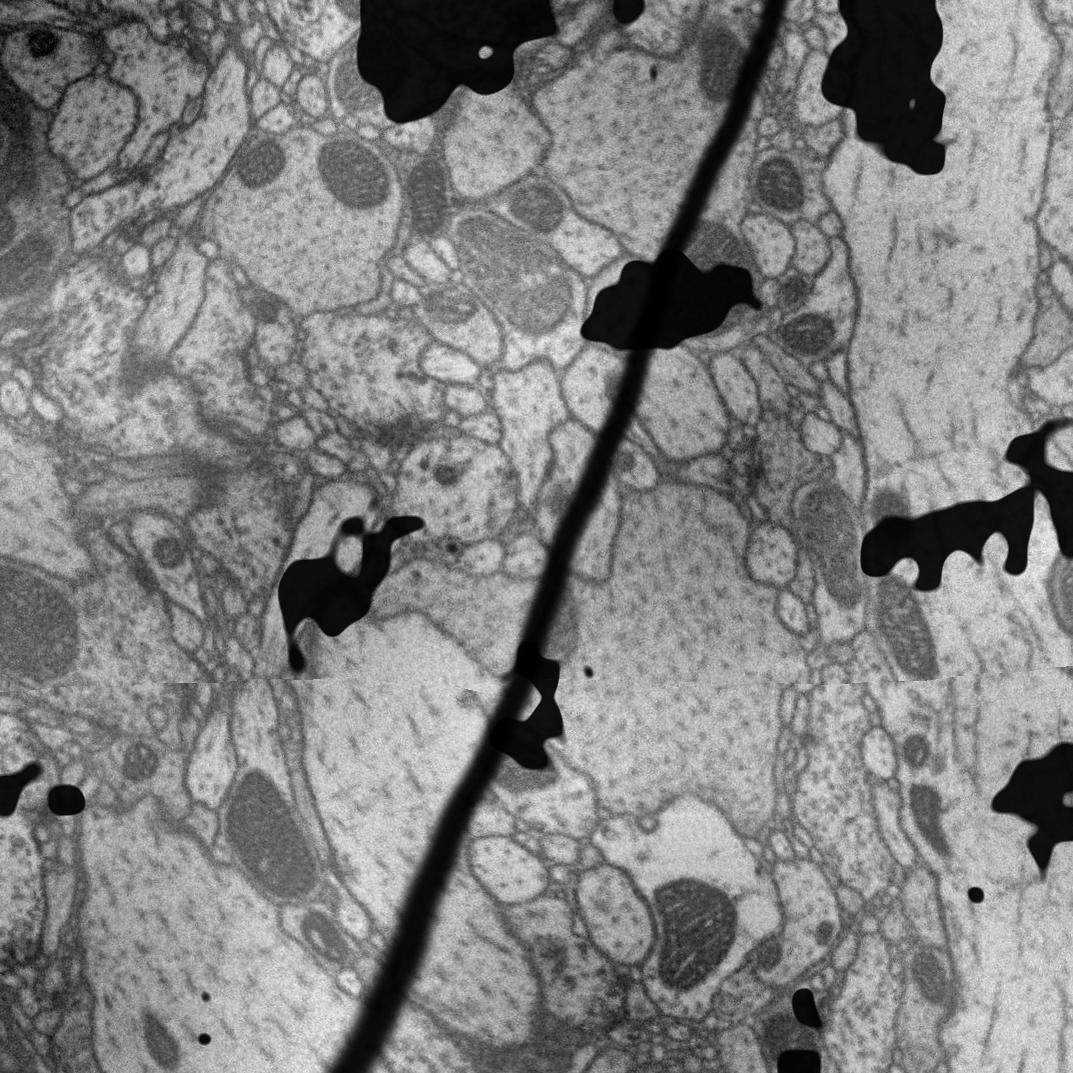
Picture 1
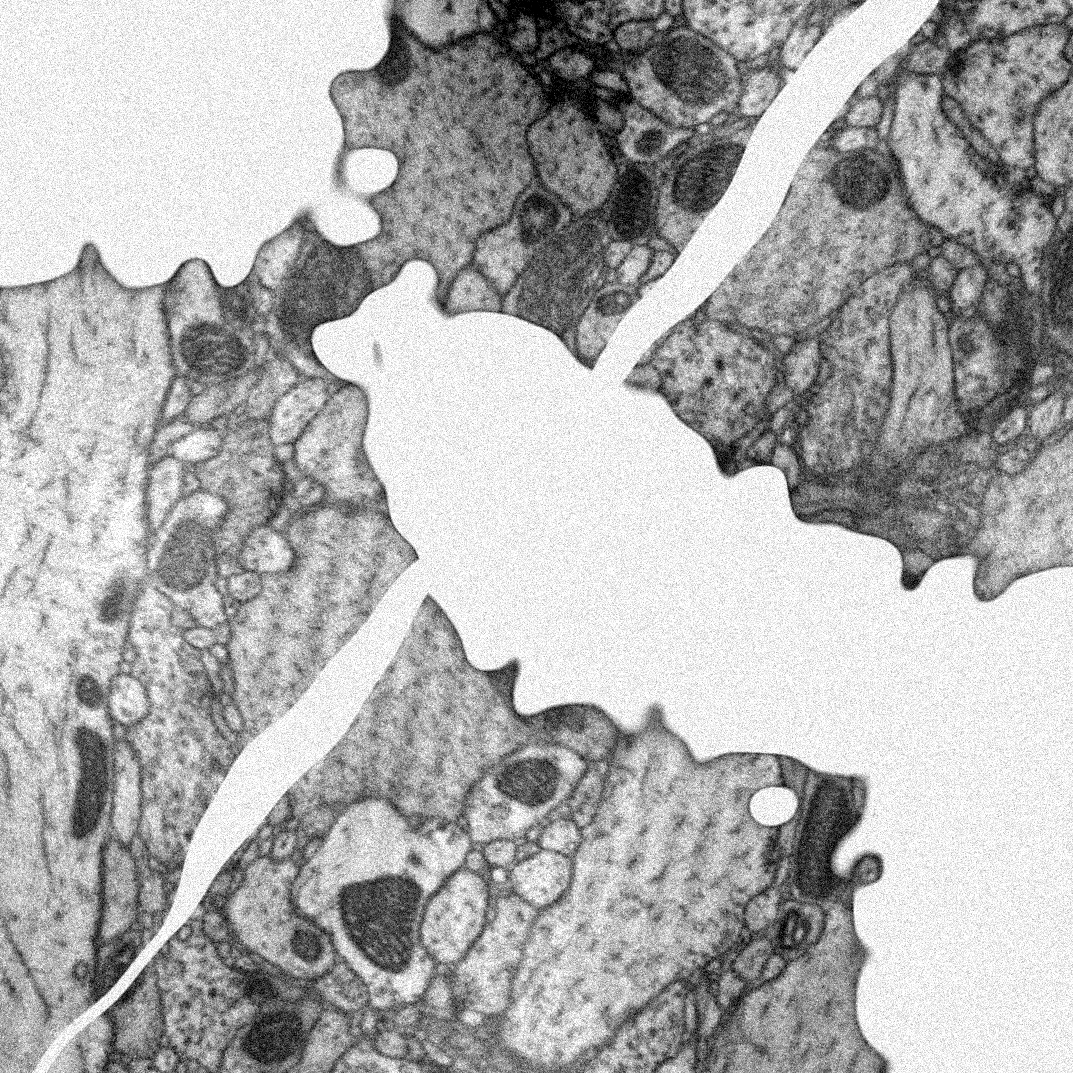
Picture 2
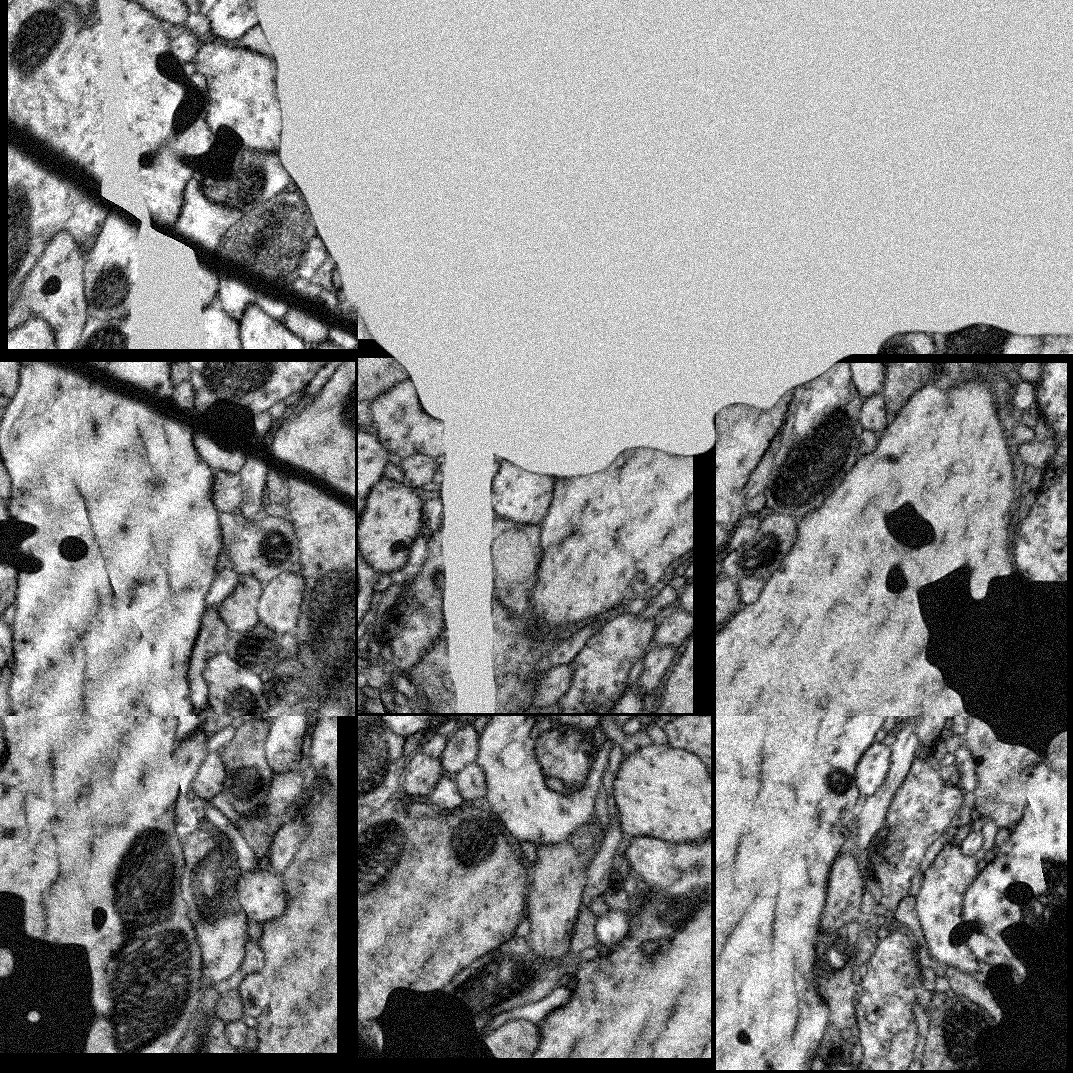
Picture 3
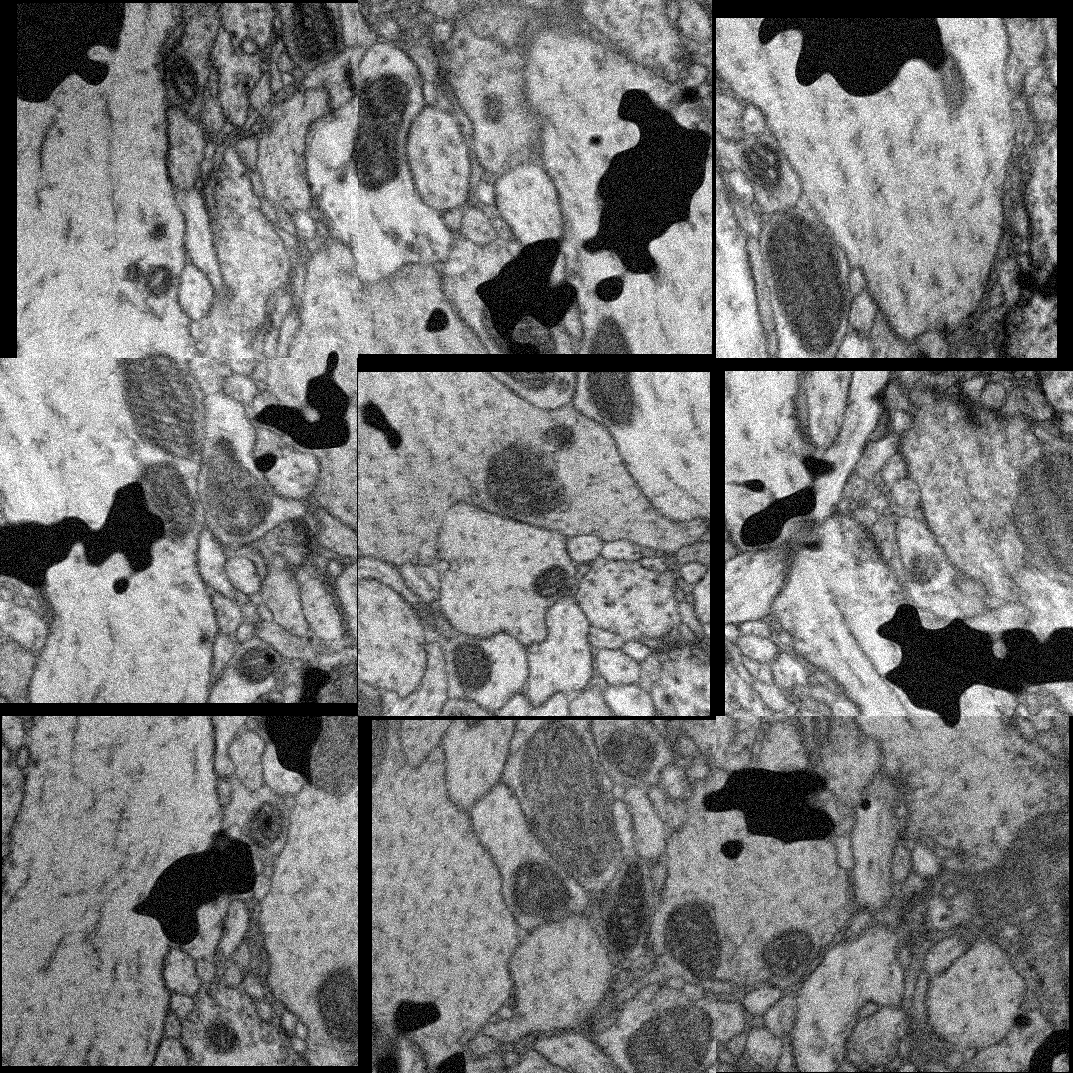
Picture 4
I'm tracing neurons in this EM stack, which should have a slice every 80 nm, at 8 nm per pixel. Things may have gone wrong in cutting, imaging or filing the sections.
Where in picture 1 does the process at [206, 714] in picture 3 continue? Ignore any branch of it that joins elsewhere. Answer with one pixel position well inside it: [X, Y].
[841, 415]

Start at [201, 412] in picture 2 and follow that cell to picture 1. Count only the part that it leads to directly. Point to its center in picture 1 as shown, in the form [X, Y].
[786, 367]

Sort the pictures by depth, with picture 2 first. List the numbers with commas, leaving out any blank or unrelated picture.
2, 1, 4, 3

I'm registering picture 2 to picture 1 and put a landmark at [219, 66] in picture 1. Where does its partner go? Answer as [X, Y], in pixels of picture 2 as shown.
[927, 71]

